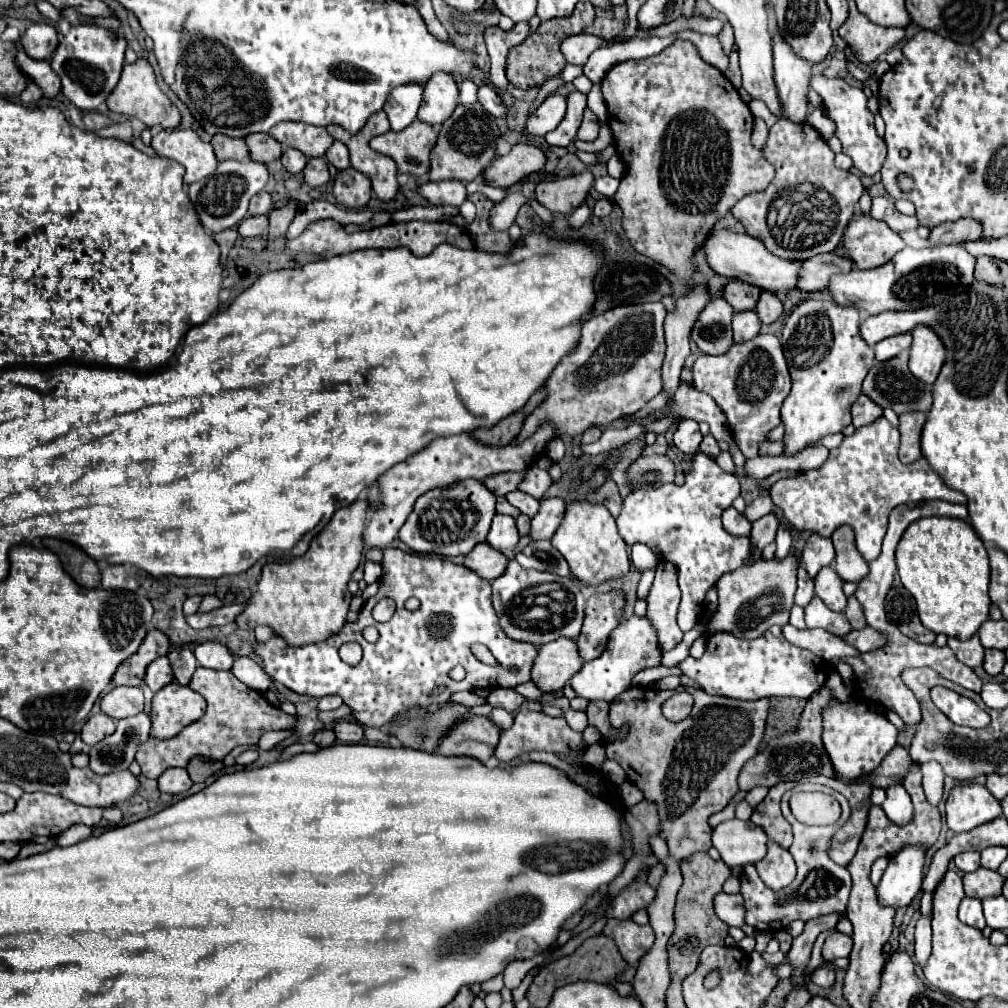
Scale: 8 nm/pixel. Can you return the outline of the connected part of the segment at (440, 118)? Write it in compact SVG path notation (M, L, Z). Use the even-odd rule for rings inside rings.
M437 73L427 81L423 101L419 107L419 121L429 125L441 125L459 105L459 87L447 73Z

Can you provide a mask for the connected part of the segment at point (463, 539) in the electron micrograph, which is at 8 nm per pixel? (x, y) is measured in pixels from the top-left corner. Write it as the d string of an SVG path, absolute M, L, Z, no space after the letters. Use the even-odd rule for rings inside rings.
M465 479L421 495L405 525L399 529L399 539L417 553L437 553L447 557L467 555L477 543L487 539L493 517L495 495L481 481Z

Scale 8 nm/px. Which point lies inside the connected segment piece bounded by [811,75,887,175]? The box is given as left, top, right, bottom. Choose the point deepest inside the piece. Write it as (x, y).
(847, 106)

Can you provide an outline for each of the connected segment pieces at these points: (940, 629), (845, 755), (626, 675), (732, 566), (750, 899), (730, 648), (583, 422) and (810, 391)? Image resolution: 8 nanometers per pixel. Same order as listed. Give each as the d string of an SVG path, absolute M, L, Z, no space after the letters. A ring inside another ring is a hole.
M925 517L913 521L895 551L897 559L897 571L901 577L903 587L915 597L917 613L921 623L931 629L933 633L945 633L951 637L957 637L961 641L969 639L977 633L981 623L989 615L989 557L983 541L973 531L973 527L963 519L951 519L951 517Z
M833 703L823 713L823 745L831 759L833 771L843 781L859 781L881 765L883 757L897 745L897 727L885 715L871 711L865 703Z
M631 617L627 621L621 621L617 629L611 631L611 637L607 641L605 651L593 659L587 661L581 671L571 677L571 687L579 697L585 697L589 701L613 701L619 697L625 689L631 687L631 679L637 671L647 667L657 667L661 663L661 651L657 647L657 631L645 617Z
M697 453L683 477L683 485L671 483L661 485L659 489L639 491L639 495L629 495L623 503L621 515L617 517L617 527L619 535L629 547L643 543L651 549L657 549L665 561L677 567L681 589L677 621L683 631L689 631L695 627L697 617L703 613L703 599L707 589L713 587L723 573L735 571L743 565L751 553L751 541L749 537L729 535L721 525L723 509L731 507L731 503L741 493L737 475L725 473L715 463L715 459Z
M801 783L793 789L789 789L785 795L783 795L783 801L781 801L781 811L785 815L785 819L791 823L793 827L793 845L791 845L791 855L797 863L797 877L791 885L779 889L779 891L773 891L769 889L757 875L755 871L755 865L745 865L743 867L743 875L741 875L741 895L745 897L745 909L747 909L747 925L755 927L757 931L767 931L767 933L775 933L775 931L781 931L781 929L787 929L787 925L795 919L801 919L801 921L809 921L809 919L817 919L821 915L829 915L829 913L843 913L847 909L847 901L849 901L849 893L851 893L851 875L845 867L833 863L833 859L829 859L829 853L827 853L827 847L835 835L835 831L839 831L849 815L851 815L851 807L849 807L849 801L829 789L829 787L823 787L823 785L813 785L813 783ZM797 791L821 791L821 793L829 793L833 795L835 799L839 799L841 803L841 819L835 823L835 825L829 825L829 827L809 827L809 825L803 825L799 823L793 813L789 811L789 797ZM811 845L817 845L817 853L813 855L809 849Z
M769 627L763 637L745 641L731 633L707 637L707 649L701 659L687 657L677 665L689 679L697 681L711 695L727 695L733 699L763 699L763 697L805 697L809 699L827 681L827 663L811 651L793 647L783 639L781 627Z
M643 303L643 305L619 305L585 321L581 341L575 353L565 357L555 367L555 371L545 383L547 389L545 401L525 417L521 433L517 435L517 439L511 441L511 445L521 445L543 423L553 423L557 435L567 435L569 439L575 439L583 435L589 427L607 427L621 415L631 415L639 411L649 399L653 399L661 391L661 363L665 355L665 339L663 339L665 315L667 311L663 303Z
M817 299L803 301L789 315L781 335L783 353L793 381L781 407L785 455L795 455L827 435L841 433L851 423L851 405L861 395L861 383L875 365L875 353L861 339L859 325L861 315L855 307L841 307Z

